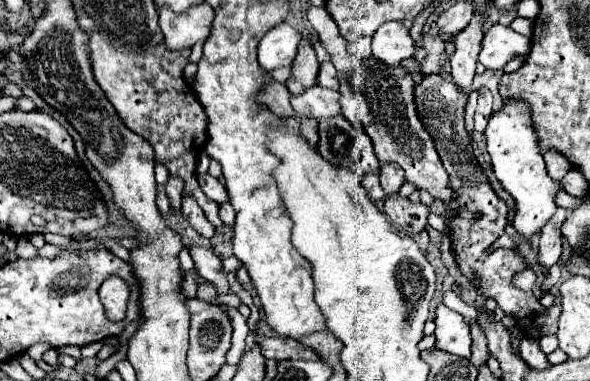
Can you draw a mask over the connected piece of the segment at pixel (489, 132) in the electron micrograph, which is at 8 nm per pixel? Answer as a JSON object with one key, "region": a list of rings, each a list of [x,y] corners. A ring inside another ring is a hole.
{"region":[[[508,100],[496,114],[492,114],[486,128],[486,138],[494,174],[502,182],[506,192],[510,192],[516,200],[518,214],[514,218],[514,228],[518,230],[518,234],[532,240],[546,224],[546,218],[550,218],[558,208],[554,199],[560,190],[560,183],[552,180],[546,172],[544,158],[536,146],[530,108],[526,106],[526,102]]]}

